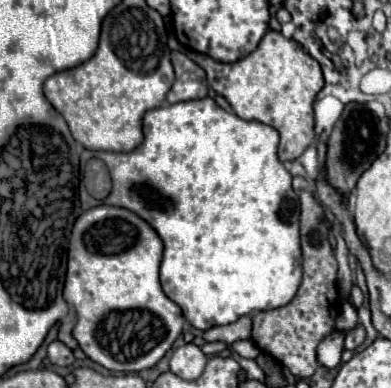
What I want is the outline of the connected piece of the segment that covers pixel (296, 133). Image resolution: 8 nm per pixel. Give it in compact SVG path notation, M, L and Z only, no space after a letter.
M268 31L256 51L232 65L218 63L212 57L196 51L188 51L187 54L206 71L210 89L222 95L238 117L266 123L280 133L280 161L294 161L304 153L314 137L312 105L324 87L324 77L318 61L314 61L314 57L310 57L296 41L286 39L280 31Z

